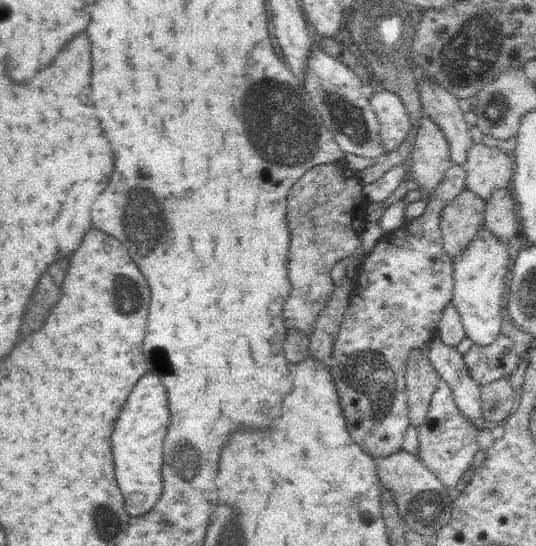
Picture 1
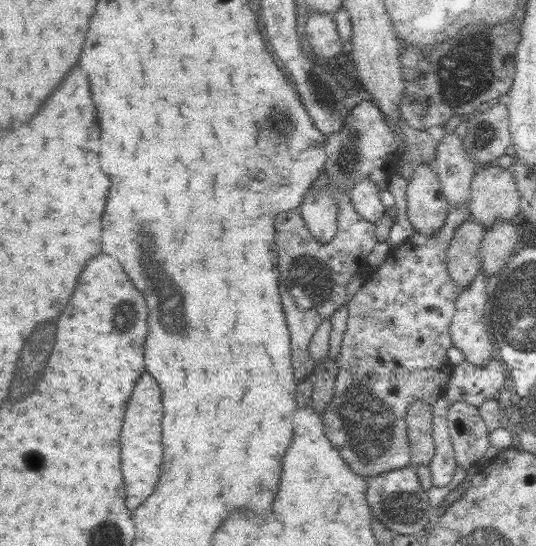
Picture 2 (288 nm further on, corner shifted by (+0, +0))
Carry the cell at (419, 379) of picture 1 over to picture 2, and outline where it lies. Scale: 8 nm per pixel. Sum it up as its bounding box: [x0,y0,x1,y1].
[405,398,435,468]

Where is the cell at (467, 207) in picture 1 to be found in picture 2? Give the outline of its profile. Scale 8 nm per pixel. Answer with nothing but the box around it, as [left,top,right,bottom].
[447,218,485,288]

